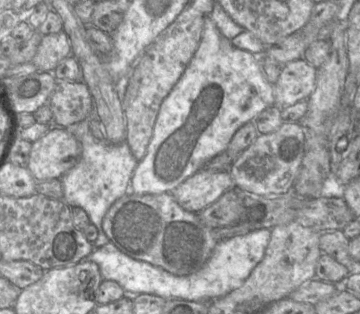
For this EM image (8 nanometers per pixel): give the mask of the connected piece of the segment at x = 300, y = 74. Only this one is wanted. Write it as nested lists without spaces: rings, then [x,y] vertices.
[[[304,58],[282,65],[281,73],[273,84],[275,104],[285,108],[307,100],[316,86],[317,69]]]

